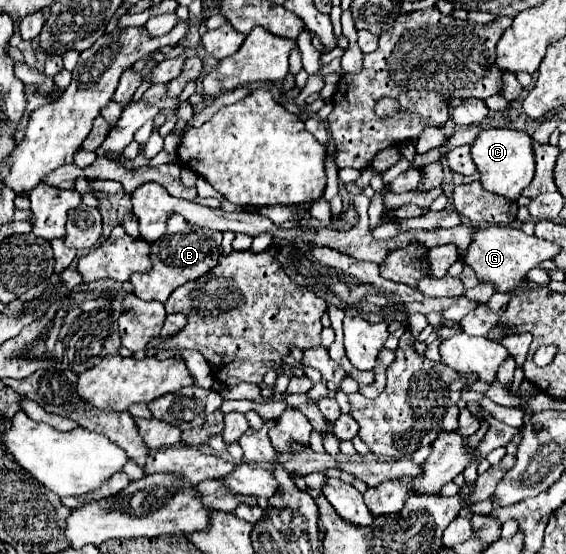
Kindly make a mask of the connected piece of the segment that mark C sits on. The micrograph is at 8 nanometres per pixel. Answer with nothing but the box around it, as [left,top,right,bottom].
[471,128,535,200]

